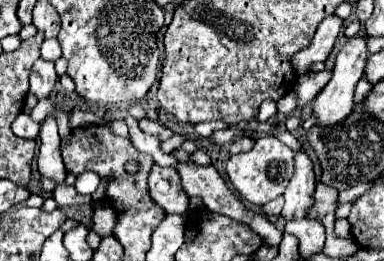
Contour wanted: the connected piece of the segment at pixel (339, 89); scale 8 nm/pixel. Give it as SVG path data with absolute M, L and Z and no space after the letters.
M352 37L346 41L346 45L338 51L336 55L336 67L332 71L332 79L328 85L320 91L320 95L314 99L312 115L318 117L318 125L328 125L328 123L338 123L340 119L346 119L352 113L354 107L354 87L360 81L366 61L368 61L368 45L366 37Z

